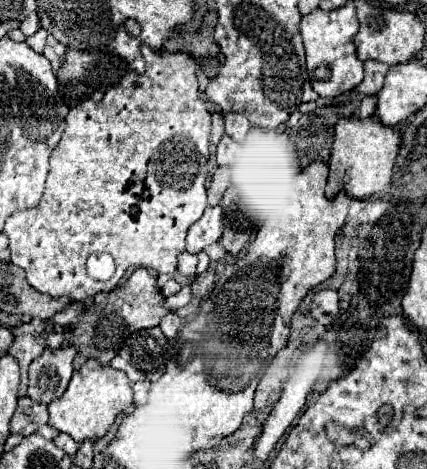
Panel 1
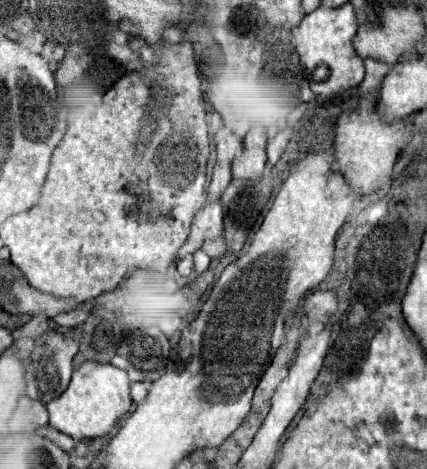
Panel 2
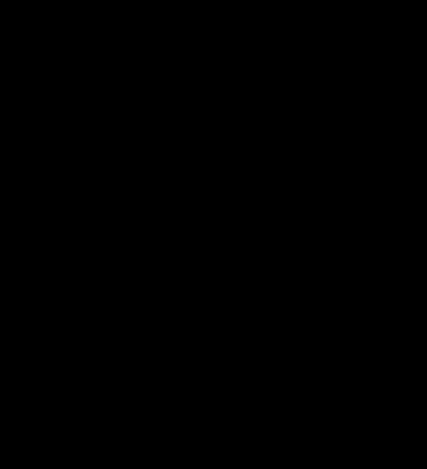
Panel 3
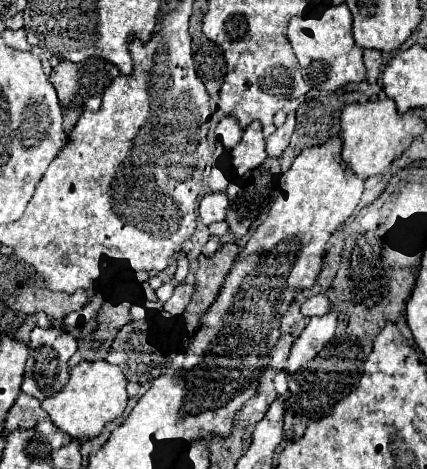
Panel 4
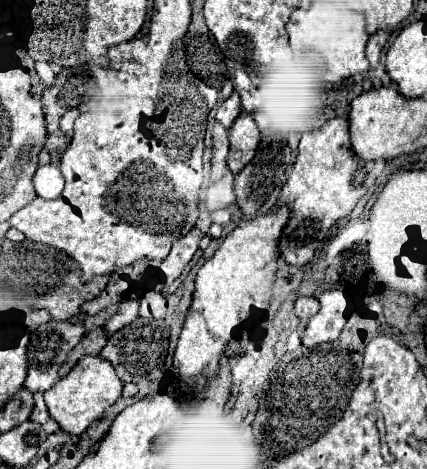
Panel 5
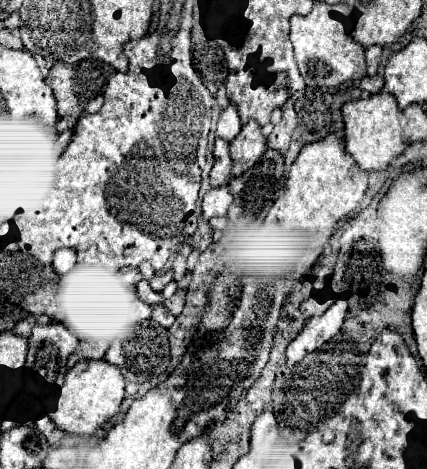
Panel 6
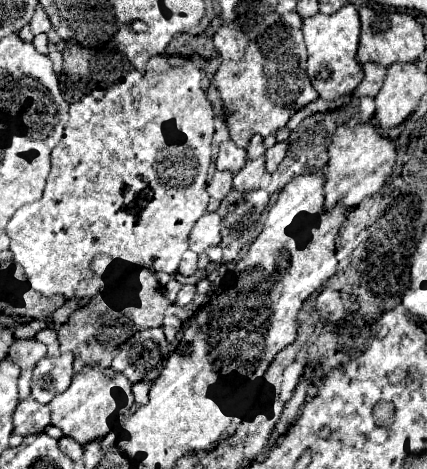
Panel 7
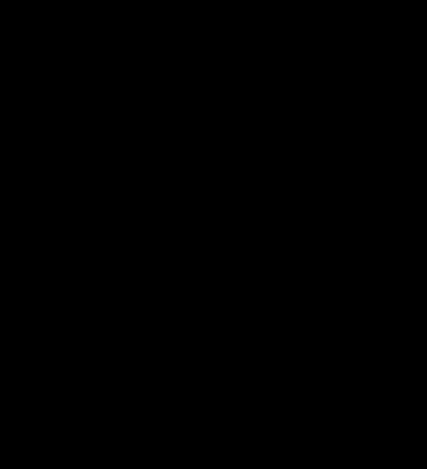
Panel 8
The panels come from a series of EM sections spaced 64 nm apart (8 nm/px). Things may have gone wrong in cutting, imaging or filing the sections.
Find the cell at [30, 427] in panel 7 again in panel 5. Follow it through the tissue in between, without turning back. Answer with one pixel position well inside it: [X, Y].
[20, 409]

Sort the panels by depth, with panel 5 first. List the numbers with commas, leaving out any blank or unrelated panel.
5, 6, 4, 2, 1, 7

